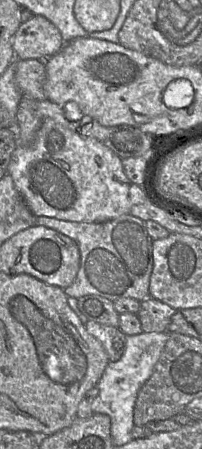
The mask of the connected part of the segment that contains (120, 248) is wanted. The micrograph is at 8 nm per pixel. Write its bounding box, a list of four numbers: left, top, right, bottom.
[36,214,153,302]

